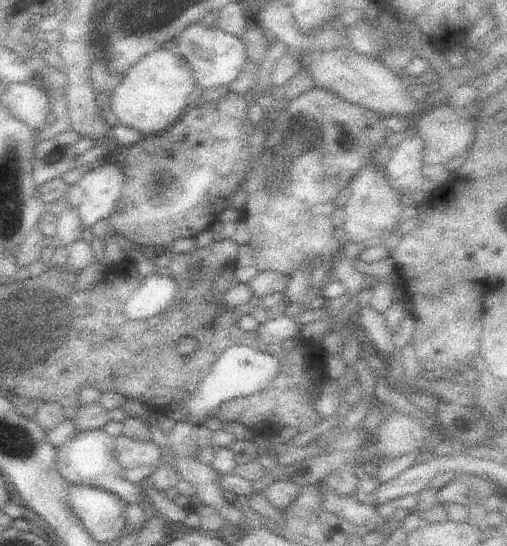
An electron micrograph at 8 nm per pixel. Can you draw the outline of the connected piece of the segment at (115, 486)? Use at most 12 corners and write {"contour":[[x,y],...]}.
{"contour":[[78,432],[58,450],[69,484],[112,492],[143,507],[145,492],[127,479],[115,438]]}

